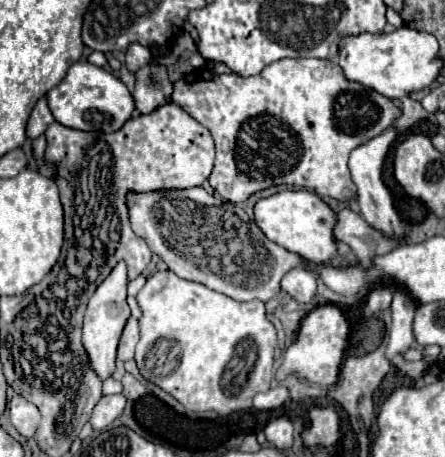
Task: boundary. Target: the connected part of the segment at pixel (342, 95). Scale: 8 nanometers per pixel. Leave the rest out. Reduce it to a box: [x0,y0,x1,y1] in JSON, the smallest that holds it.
[173,59,401,203]

